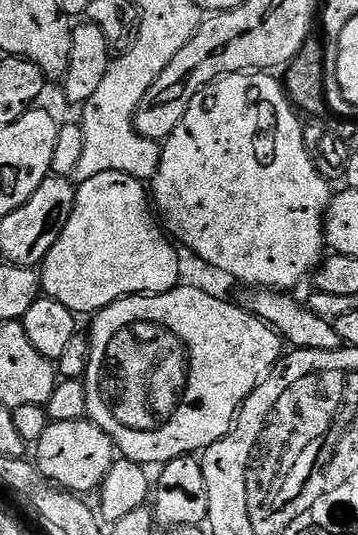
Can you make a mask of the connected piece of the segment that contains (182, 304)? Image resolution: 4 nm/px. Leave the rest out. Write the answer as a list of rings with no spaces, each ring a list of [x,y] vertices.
[[[180,284],[174,290],[164,294],[135,294],[132,298],[122,298],[109,304],[90,319],[89,364],[86,375],[82,379],[87,397],[87,418],[97,423],[111,437],[111,442],[122,457],[127,458],[130,462],[137,462],[144,468],[152,468],[151,466],[155,465],[158,467],[164,462],[198,455],[213,444],[217,444],[230,432],[239,410],[243,407],[244,400],[275,369],[280,358],[285,354],[285,343],[278,332],[268,322],[261,321],[256,314],[252,314],[242,305],[239,306],[234,306],[233,303],[226,302],[225,299],[218,298],[217,295],[210,294],[207,290],[198,290],[195,286]]]

